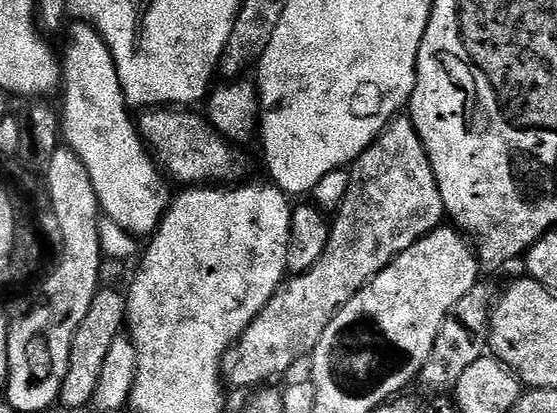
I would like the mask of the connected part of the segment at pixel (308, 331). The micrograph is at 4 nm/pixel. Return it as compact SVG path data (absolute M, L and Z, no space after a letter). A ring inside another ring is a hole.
M411 117L393 118L372 141L370 148L366 148L366 152L362 152L362 156L356 159L350 170L350 188L346 188L346 196L342 204L336 207L334 217L330 222L328 243L326 252L322 252L322 260L318 260L314 268L291 275L281 282L266 306L258 312L256 319L225 354L222 374L229 387L259 387L267 383L264 382L267 378L276 378L279 374L286 373L299 358L307 359L318 340L322 340L322 332L326 332L330 320L334 320L337 312L364 285L374 280L374 276L381 274L395 258L402 256L406 248L422 240L432 230L440 229L446 218L442 196L434 180L434 168Z

